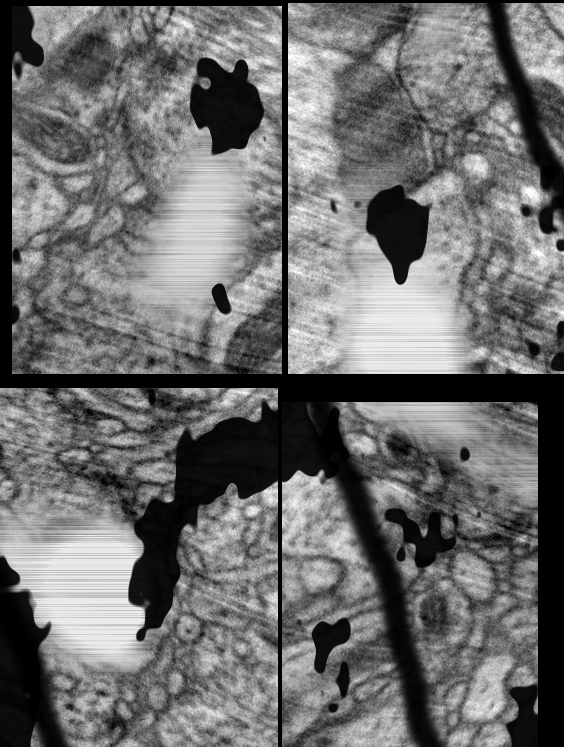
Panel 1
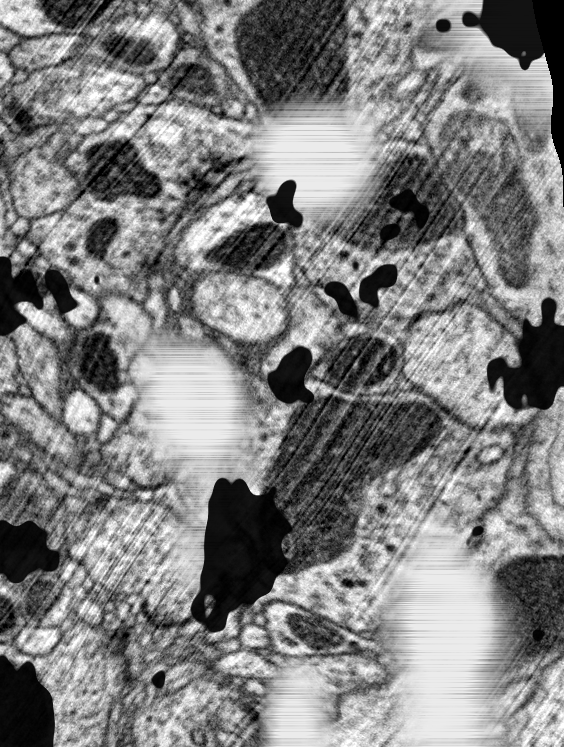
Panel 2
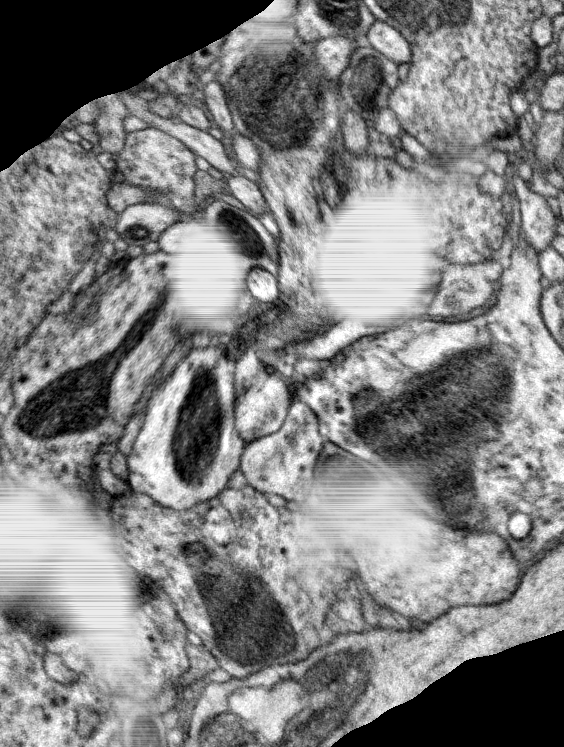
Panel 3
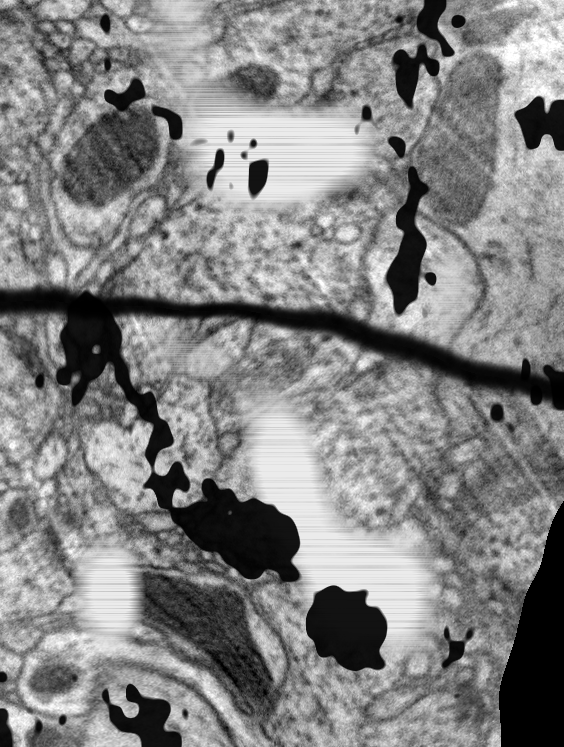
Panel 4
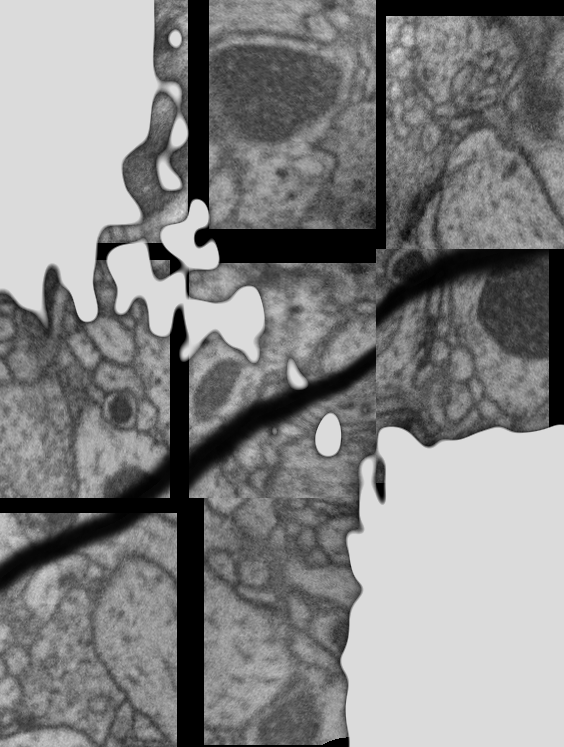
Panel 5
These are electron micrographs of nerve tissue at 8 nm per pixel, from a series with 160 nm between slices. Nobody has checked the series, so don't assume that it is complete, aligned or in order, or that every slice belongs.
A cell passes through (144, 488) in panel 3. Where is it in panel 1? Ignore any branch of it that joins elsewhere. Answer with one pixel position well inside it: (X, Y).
(317, 495)

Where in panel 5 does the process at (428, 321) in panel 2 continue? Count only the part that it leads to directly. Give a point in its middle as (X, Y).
(497, 231)

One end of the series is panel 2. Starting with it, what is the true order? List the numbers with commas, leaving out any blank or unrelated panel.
2, 3, 4, 1, 5

